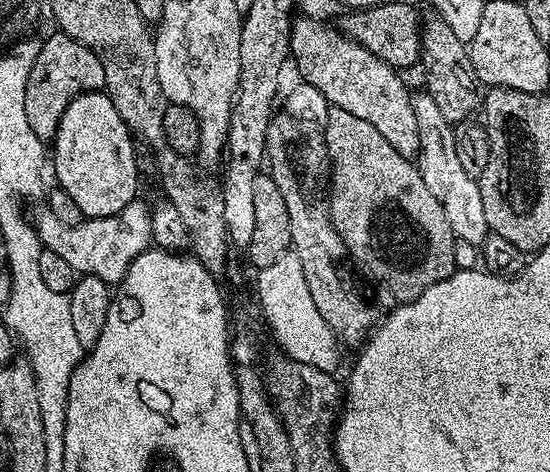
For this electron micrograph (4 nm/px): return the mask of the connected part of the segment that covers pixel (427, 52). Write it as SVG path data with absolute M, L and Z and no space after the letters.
M431 17L425 20L422 29L422 57L420 60L420 68L422 67L422 79L426 82L424 87L425 94L432 97L432 101L436 101L436 105L440 108L440 113L444 113L444 117L452 125L463 123L465 119L471 118L475 113L474 110L481 108L484 103L484 95L480 90L478 79L474 76L472 69L472 61L470 60L470 52L467 44L460 41L460 37L456 37L456 33L452 33L452 29L448 29L448 25L443 19Z

